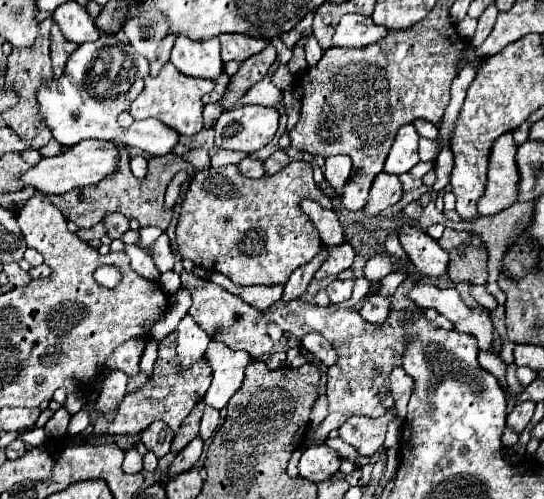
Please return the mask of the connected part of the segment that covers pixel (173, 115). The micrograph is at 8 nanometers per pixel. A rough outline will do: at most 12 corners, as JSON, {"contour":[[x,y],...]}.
{"contour":[[170,61],[130,105],[178,135],[202,129],[202,95],[214,81],[182,75]]}

